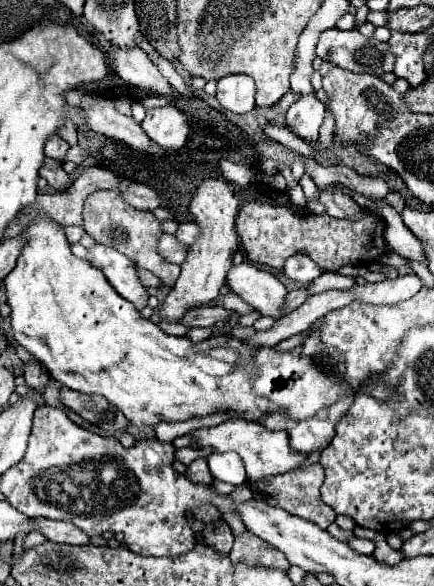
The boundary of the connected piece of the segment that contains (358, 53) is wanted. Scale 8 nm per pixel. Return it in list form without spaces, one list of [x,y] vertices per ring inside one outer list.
[[[329,28],[321,32],[317,56],[351,72],[381,76],[393,70],[393,56],[387,44],[375,38],[365,38],[359,30]]]

